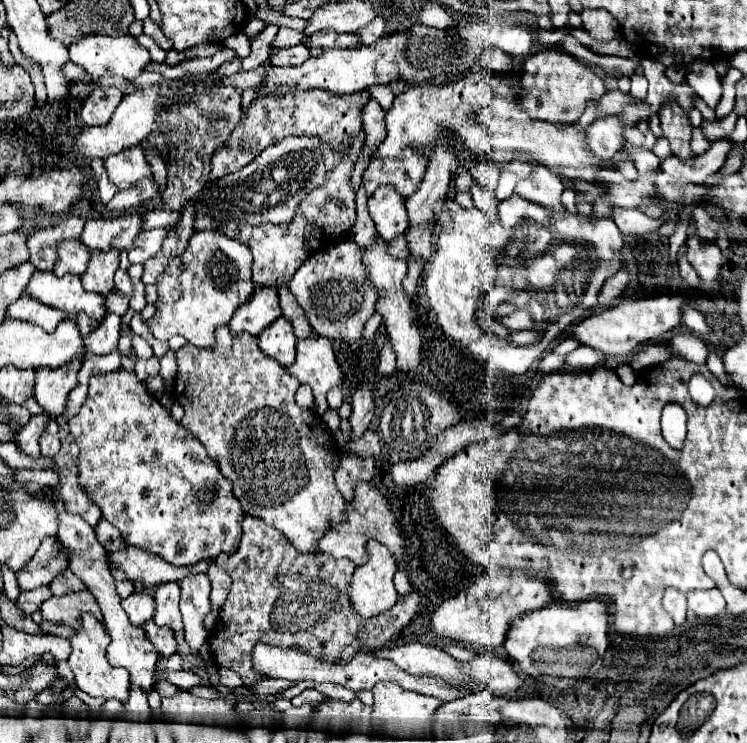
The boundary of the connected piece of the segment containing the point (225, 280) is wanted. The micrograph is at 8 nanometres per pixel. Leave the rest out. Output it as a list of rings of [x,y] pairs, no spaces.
[[[196,231],[182,257],[172,263],[158,279],[158,311],[150,319],[156,339],[168,341],[172,335],[186,337],[192,345],[214,345],[214,329],[226,325],[238,305],[254,293],[250,249],[224,235],[222,231]]]

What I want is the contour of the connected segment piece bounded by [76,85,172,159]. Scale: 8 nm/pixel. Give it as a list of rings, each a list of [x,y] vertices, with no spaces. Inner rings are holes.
[[[148,85],[126,95],[106,125],[82,129],[82,133],[78,135],[78,143],[76,143],[76,149],[80,151],[80,155],[106,159],[106,155],[118,153],[126,147],[140,145],[140,141],[144,141],[150,135],[150,131],[156,129],[156,119],[158,119],[156,111],[162,111],[168,107],[168,97],[164,95],[164,91],[172,91],[172,89],[164,85]]]

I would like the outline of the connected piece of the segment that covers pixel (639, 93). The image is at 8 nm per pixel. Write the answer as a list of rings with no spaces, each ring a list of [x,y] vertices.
[[[632,75],[630,77],[630,93],[638,99],[644,99],[648,91],[648,81],[644,75]]]

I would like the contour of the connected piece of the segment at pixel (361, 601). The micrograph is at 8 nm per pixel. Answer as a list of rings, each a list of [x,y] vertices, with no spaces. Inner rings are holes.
[[[370,539],[366,543],[366,551],[368,551],[368,561],[364,565],[356,567],[348,595],[350,595],[350,601],[352,601],[354,609],[356,609],[356,613],[360,613],[362,617],[374,617],[374,615],[386,611],[388,607],[392,607],[396,603],[396,599],[398,599],[398,593],[396,593],[394,583],[392,583],[398,561],[388,551],[388,547],[384,547],[376,539]]]

